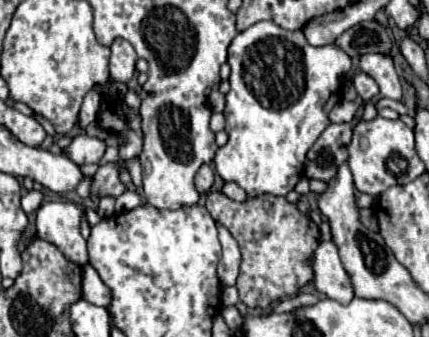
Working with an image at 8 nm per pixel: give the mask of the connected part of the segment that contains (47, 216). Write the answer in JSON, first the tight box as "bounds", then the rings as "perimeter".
{"bounds":[36,202,86,264],"perimeter":[[[46,202],[36,214],[36,236],[54,244],[68,260],[86,264],[86,240],[80,234],[82,208],[74,202]]]}

